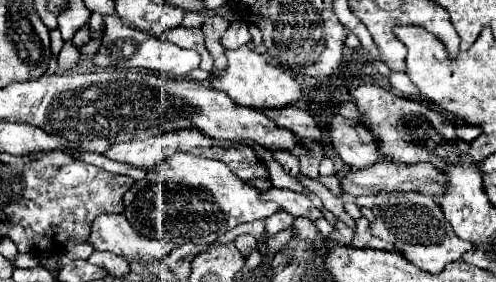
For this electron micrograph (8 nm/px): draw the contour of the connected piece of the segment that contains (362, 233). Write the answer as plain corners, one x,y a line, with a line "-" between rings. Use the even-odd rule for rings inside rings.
360,217
356,221
356,229
354,229
354,239
352,239
352,245
356,247
368,247
368,249
384,249
384,251
396,251
394,245
374,237
368,229
368,219
366,217

